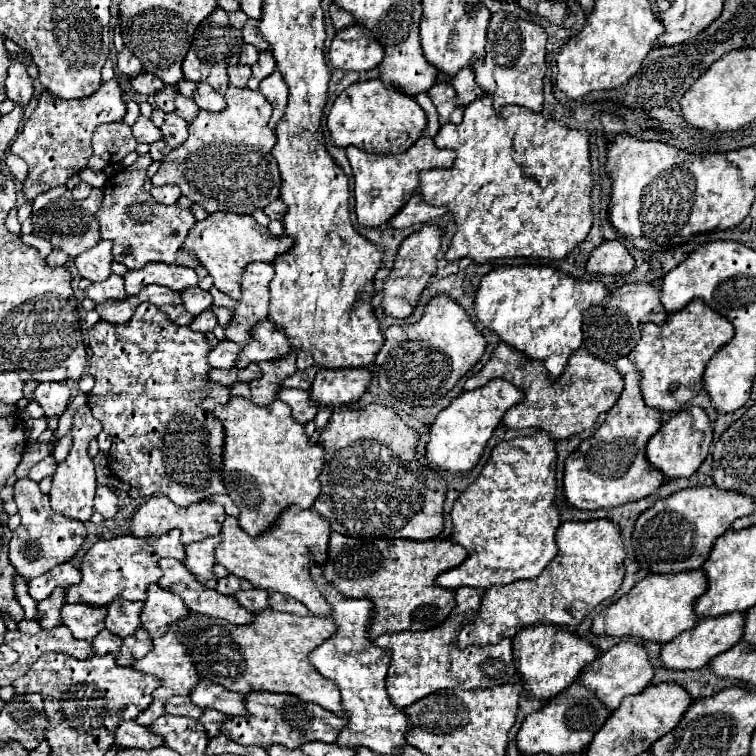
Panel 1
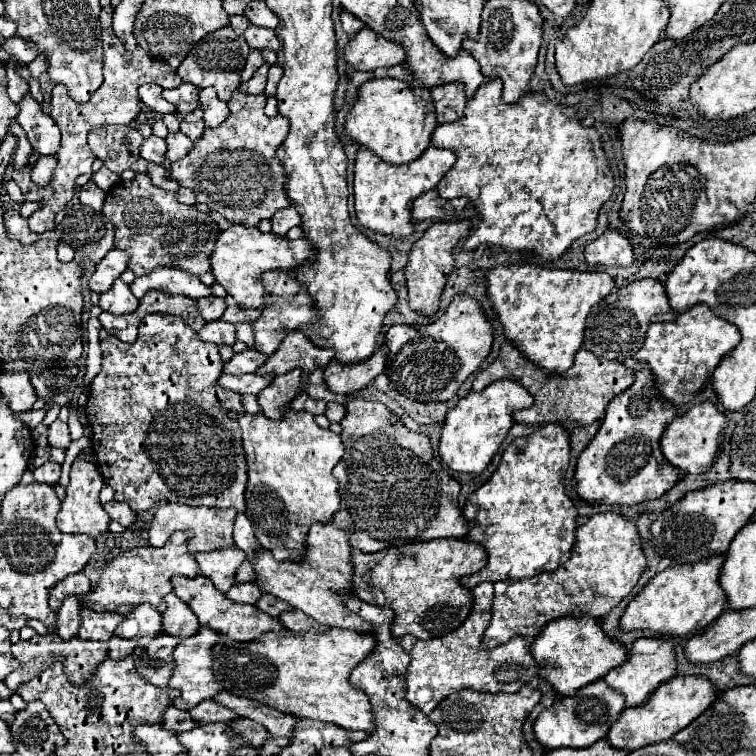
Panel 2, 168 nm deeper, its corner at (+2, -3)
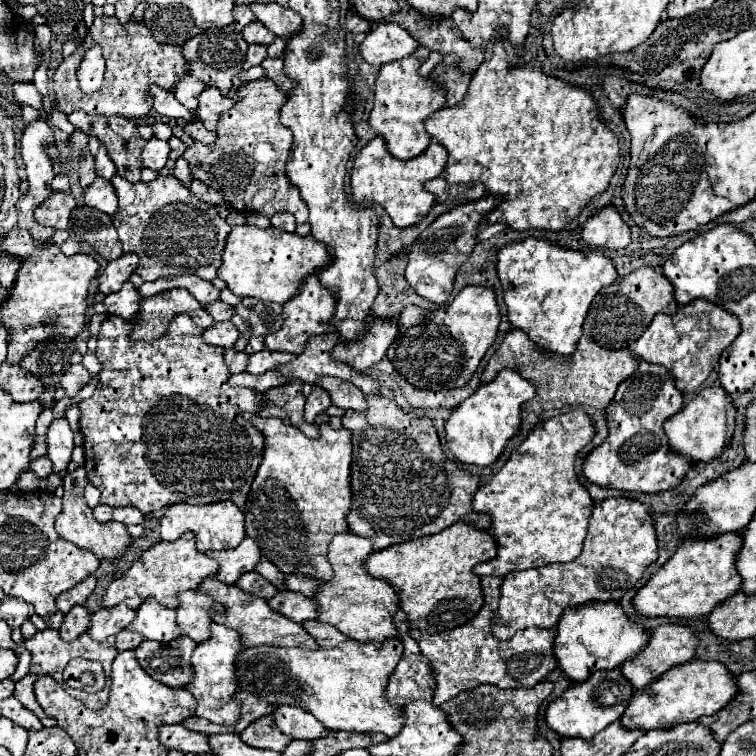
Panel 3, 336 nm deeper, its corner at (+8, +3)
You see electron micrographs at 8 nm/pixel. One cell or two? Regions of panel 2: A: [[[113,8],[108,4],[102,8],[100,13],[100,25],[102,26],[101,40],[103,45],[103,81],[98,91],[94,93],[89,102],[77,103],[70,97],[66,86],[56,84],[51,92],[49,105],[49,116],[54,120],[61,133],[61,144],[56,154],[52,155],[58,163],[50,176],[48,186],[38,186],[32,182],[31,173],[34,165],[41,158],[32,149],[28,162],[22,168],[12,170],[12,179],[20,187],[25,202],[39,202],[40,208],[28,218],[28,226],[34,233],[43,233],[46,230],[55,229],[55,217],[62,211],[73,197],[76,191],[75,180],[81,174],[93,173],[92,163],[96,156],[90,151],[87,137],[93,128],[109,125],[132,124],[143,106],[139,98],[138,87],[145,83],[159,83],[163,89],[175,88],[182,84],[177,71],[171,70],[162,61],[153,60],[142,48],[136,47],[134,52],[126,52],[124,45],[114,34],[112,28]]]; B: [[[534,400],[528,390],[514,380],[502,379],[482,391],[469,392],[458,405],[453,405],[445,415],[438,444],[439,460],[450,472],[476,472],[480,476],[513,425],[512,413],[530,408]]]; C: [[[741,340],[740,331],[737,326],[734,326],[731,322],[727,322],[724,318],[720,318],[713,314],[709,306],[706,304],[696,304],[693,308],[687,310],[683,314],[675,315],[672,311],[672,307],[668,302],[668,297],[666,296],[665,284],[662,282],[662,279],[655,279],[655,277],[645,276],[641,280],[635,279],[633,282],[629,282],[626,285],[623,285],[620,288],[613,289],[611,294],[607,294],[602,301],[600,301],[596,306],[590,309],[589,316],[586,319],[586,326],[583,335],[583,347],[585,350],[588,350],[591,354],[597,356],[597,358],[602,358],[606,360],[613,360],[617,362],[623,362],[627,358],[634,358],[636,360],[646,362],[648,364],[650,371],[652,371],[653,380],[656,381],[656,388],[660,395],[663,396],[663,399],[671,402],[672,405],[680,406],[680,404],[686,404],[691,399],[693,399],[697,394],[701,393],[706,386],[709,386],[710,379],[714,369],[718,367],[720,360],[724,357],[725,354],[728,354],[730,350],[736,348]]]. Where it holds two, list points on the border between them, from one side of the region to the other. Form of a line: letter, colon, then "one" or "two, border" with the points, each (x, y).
A: one
B: one
C: two, border (677, 317), (669, 321), (653, 322), (647, 328), (643, 343), (635, 352), (634, 357)

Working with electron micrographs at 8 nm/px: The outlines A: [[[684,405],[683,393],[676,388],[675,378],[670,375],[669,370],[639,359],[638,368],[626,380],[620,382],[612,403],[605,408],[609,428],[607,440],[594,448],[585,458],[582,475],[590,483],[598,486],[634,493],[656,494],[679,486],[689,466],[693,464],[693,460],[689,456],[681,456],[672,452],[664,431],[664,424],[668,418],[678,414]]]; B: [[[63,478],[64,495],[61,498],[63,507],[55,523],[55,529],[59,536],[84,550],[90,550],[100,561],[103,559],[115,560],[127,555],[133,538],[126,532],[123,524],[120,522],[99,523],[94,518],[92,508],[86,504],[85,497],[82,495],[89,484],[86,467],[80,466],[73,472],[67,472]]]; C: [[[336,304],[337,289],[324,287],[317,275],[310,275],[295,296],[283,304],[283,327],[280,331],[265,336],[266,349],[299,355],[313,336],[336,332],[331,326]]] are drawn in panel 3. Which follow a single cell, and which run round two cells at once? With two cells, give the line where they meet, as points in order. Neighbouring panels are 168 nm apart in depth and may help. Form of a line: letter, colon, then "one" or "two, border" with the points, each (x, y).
A: one
B: one
C: one

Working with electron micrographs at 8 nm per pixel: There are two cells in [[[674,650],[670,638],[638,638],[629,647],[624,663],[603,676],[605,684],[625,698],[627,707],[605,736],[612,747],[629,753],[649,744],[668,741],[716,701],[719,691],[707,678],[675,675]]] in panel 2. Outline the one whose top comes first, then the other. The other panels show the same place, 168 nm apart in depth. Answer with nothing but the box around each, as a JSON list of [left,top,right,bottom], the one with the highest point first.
[[602,636,677,707],[606,676,719,753]]

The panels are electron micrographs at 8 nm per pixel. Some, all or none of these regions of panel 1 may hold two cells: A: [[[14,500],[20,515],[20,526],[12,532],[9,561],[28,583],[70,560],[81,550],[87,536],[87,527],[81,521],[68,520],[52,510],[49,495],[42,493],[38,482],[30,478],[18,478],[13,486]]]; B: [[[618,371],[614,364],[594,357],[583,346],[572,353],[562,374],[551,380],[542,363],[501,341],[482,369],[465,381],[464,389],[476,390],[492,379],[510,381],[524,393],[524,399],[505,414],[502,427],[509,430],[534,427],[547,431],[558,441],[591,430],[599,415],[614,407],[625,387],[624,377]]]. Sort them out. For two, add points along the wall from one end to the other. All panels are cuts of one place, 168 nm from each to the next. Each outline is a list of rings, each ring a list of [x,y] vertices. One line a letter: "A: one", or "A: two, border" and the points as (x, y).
A: one
B: one

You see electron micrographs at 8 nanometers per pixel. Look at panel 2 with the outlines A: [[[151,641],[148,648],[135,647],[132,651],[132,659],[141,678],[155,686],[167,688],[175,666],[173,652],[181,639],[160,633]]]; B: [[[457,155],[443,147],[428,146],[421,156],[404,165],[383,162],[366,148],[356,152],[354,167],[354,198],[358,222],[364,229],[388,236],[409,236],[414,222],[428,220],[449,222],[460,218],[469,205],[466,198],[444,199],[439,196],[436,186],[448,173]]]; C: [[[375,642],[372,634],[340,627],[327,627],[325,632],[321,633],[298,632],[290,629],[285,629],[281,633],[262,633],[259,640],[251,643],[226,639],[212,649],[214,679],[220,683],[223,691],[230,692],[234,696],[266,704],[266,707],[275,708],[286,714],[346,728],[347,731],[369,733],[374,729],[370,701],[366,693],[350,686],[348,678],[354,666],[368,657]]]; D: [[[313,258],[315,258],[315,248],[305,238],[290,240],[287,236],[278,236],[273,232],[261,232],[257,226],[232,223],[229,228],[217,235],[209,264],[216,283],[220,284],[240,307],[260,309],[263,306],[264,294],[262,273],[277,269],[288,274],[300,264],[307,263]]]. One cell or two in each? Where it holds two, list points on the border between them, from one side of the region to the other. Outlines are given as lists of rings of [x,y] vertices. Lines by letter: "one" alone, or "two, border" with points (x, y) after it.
A: one
B: two, border (435, 189), (426, 190), (412, 203), (410, 216), (413, 222)
C: one
D: one

